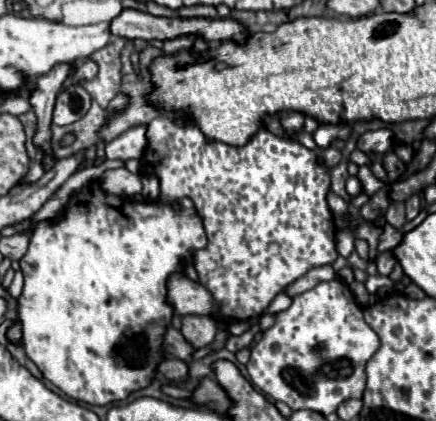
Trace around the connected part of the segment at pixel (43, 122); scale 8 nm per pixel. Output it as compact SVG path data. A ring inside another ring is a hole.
M59 64L55 66L49 74L39 76L35 80L33 92L29 96L31 108L37 116L37 132L33 136L33 144L43 150L43 168L49 170L55 164L55 156L51 150L51 114L53 114L53 106L55 106L55 98L65 82L65 78L69 76L71 66L69 64Z

